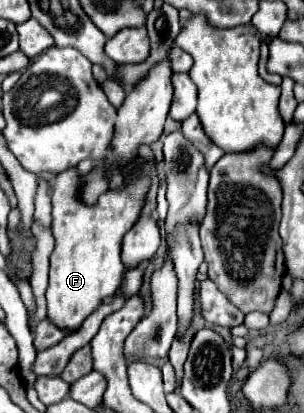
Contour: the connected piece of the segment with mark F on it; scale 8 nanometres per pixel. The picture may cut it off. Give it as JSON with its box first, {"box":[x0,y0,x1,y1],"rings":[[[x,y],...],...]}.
{"box":[47,168,149,332],"rings":[[[75,168],[57,174],[53,182],[53,236],[55,250],[51,254],[49,288],[47,288],[47,320],[61,330],[77,332],[83,320],[95,312],[103,298],[113,296],[121,286],[125,266],[121,262],[121,240],[137,222],[143,198],[149,190],[149,178],[131,178],[121,190],[101,194],[95,206],[79,200],[81,178]]]}

